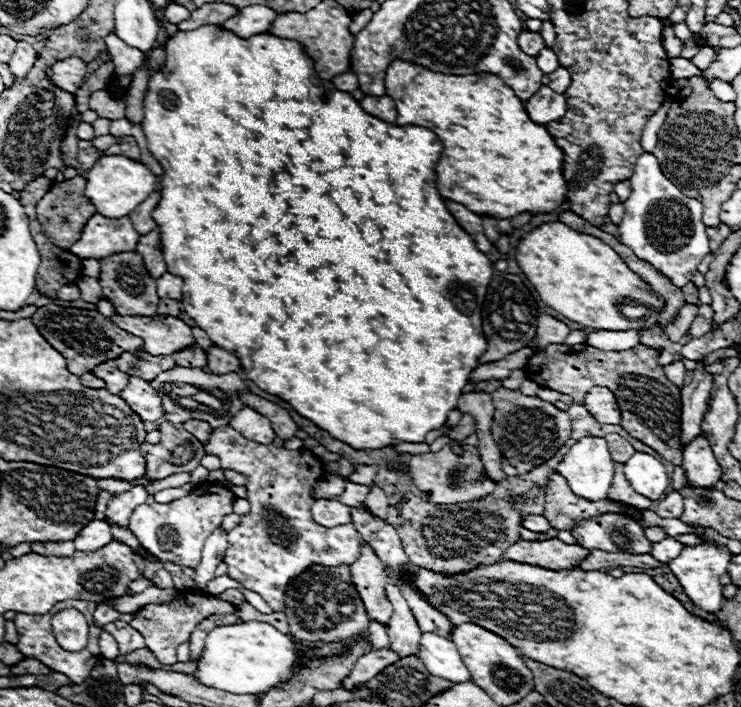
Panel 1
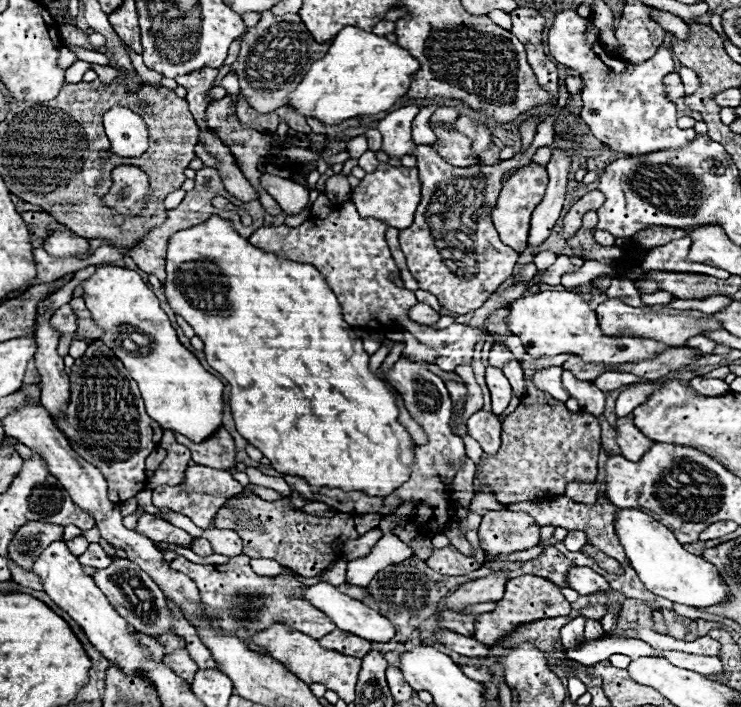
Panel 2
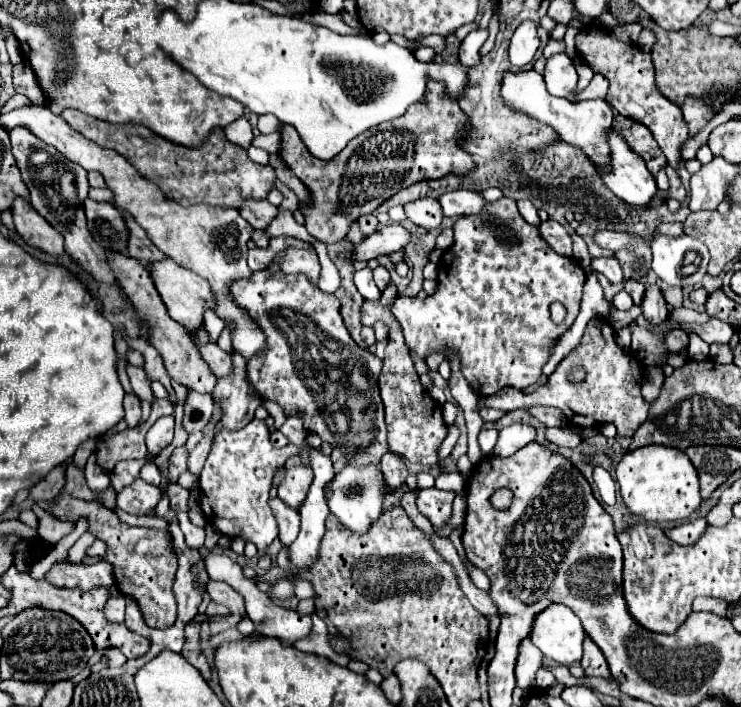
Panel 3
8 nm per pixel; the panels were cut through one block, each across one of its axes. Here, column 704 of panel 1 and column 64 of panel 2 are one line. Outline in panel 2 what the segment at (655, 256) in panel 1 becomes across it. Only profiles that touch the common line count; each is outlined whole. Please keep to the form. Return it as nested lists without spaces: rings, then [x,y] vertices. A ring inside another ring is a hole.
[[[66,226],[64,232],[54,232],[44,242],[44,250],[52,256],[82,256],[88,250],[88,240],[72,234]]]

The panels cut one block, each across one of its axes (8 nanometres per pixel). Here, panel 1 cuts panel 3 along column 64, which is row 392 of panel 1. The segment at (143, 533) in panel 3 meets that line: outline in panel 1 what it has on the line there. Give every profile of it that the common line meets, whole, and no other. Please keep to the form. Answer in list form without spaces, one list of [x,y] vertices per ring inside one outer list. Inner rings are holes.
[[[500,388],[492,392],[494,418],[492,418],[492,438],[498,442],[500,452],[508,462],[522,474],[550,460],[558,448],[562,448],[572,436],[572,420],[568,412],[558,410],[554,404],[544,402],[536,396],[524,396],[518,390]]]

